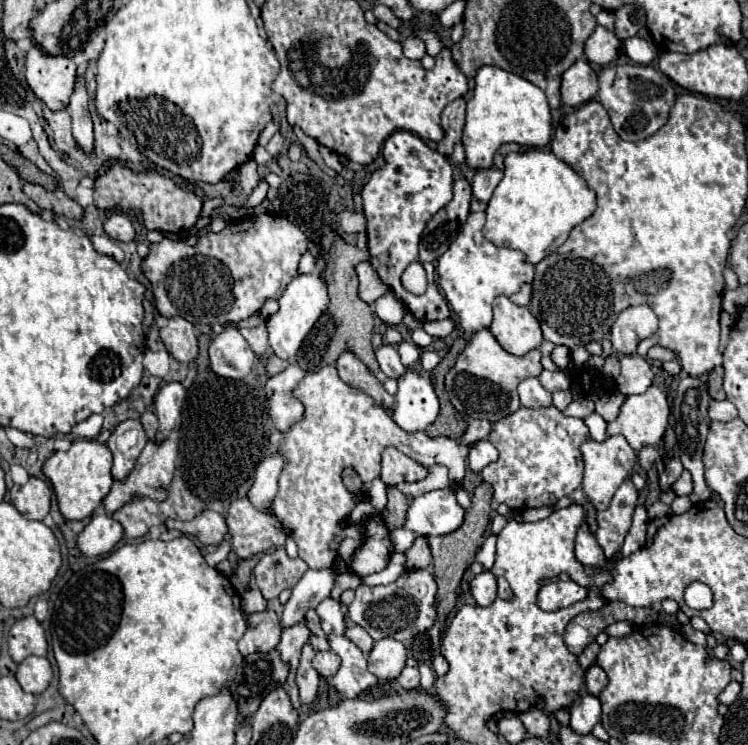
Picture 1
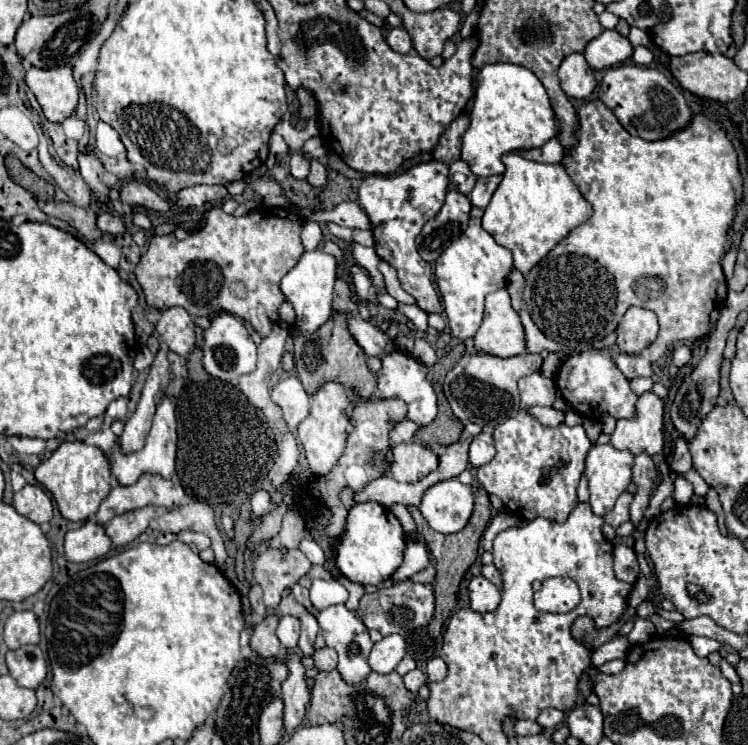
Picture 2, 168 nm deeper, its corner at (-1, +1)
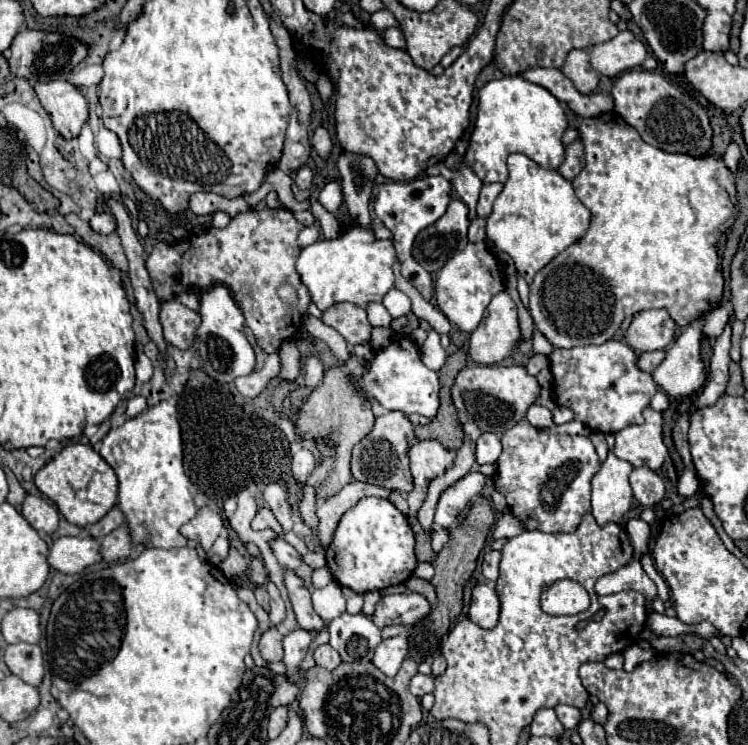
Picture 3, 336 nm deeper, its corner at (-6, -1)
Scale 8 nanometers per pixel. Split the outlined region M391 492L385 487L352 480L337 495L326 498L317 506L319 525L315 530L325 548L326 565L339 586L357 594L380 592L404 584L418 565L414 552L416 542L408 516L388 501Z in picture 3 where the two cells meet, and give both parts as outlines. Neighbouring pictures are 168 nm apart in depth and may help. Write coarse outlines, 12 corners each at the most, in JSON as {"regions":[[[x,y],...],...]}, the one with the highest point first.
{"regions":[[[352,480],[317,506],[315,530],[322,547],[331,544],[339,520],[360,499],[388,500],[385,487]],[[365,497],[325,549],[357,594],[404,584],[418,565],[408,516]]]}

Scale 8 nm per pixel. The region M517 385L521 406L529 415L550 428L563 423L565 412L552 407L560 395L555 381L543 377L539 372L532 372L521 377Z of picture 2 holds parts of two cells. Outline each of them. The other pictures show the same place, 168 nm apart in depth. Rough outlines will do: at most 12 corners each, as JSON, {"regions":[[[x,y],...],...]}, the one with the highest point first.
{"regions":[[[539,372],[518,380],[521,406],[552,407],[558,386]],[[523,406],[546,427],[563,423],[565,412],[553,407]]]}

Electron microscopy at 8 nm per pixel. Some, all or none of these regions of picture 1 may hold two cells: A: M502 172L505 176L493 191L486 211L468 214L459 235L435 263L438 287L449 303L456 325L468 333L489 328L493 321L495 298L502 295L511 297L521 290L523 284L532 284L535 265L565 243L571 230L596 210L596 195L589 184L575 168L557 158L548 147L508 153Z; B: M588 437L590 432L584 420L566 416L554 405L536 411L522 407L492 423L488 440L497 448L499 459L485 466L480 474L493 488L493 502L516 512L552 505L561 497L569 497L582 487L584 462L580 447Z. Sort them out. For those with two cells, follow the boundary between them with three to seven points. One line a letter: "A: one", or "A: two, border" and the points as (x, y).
A: two, border (486, 211), (485, 221), (481, 229), (482, 234), (496, 245), (519, 250), (534, 265)
B: one

